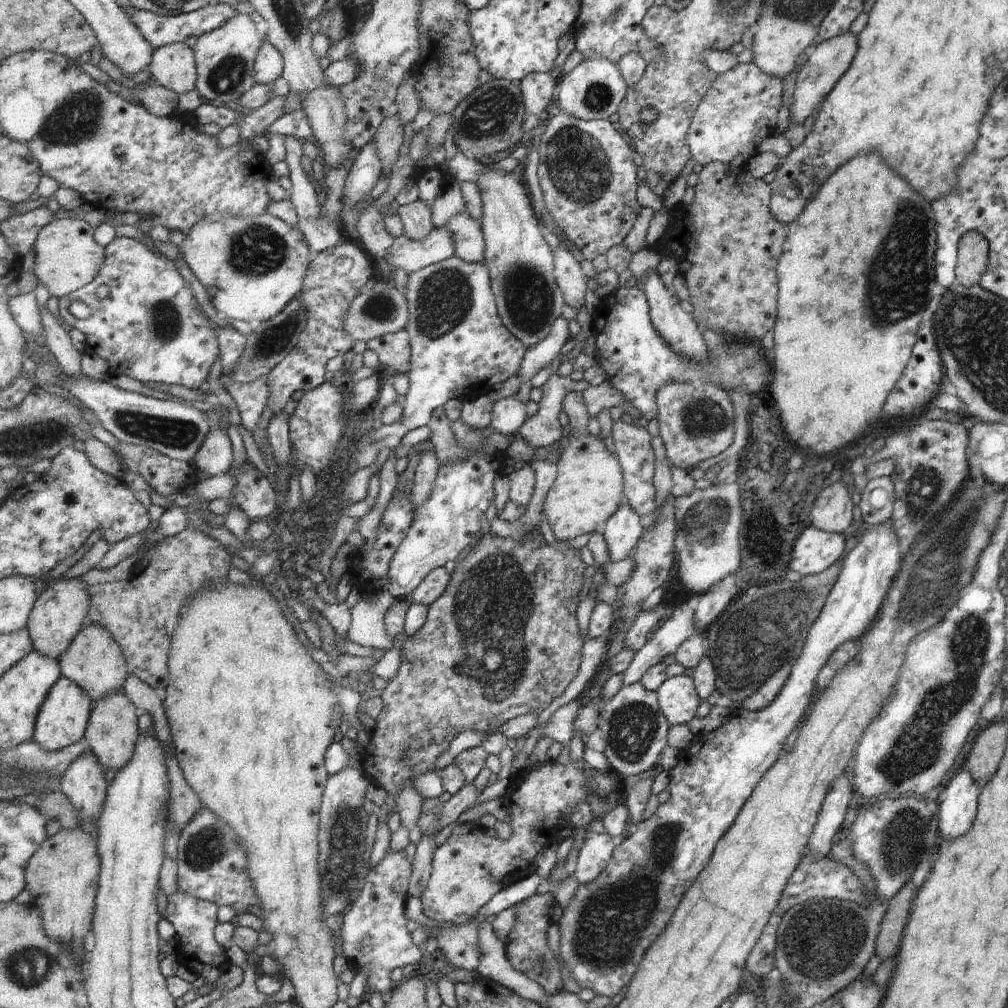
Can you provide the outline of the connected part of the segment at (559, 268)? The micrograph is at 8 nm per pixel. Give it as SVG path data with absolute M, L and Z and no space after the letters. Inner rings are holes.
M563 244L555 251L555 276L563 291L566 304L579 310L584 307L588 288L588 276L585 274L581 259L571 254Z

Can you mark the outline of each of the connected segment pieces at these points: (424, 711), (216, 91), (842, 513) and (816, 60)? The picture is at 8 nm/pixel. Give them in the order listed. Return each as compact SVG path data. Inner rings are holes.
M540 528L537 532L531 532L527 538L519 538L519 540L507 540L490 531L479 538L477 544L473 545L458 562L445 594L431 606L427 624L421 627L415 638L409 638L404 643L401 659L409 661L409 664L413 666L401 666L399 676L385 688L381 696L384 707L375 719L376 726L361 750L360 770L369 778L369 781L377 787L382 787L396 801L405 788L409 786L414 788L413 781L421 774L434 772L437 775L441 772L441 769L437 768L437 760L451 748L451 743L460 734L469 730L487 731L501 728L505 722L521 714L540 715L543 710L547 710L547 707L569 688L578 676L582 665L585 641L581 634L582 627L579 626L578 613L581 603L577 602L577 596L583 588L586 570L587 566L581 560L579 549L569 547L567 550L555 550L545 542Z
M238 13L221 28L201 35L193 50L198 63L198 82L196 90L201 98L216 105L232 106L239 103L241 96L247 94L257 84L255 80L255 61L265 36L255 28L249 15Z
M835 481L819 492L819 498L811 506L811 522L815 530L842 534L853 520L853 503L846 486Z
M849 31L840 34L835 38L824 40L820 44L810 48L807 53L805 64L797 68L794 90L790 96L788 124L803 124L813 110L818 110L820 102L827 96L827 93L835 86L841 75L847 70L851 59L857 50L856 36Z

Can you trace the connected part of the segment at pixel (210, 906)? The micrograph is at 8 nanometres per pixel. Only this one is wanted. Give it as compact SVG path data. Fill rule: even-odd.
M179 891L173 896L168 896L167 899L165 917L176 931L175 938L178 940L178 946L180 947L181 960L193 972L205 978L210 985L205 989L211 990L229 967L227 950L215 940L215 926L219 924L217 920L219 905L216 902L201 899L185 891Z

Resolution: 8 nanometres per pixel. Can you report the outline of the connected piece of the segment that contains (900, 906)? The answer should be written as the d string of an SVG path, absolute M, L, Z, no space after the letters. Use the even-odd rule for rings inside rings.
M903 884L897 894L890 898L887 903L885 914L883 915L879 932L875 937L875 956L881 961L887 958L895 958L903 926L907 922L907 910L911 906L911 890L913 885Z

